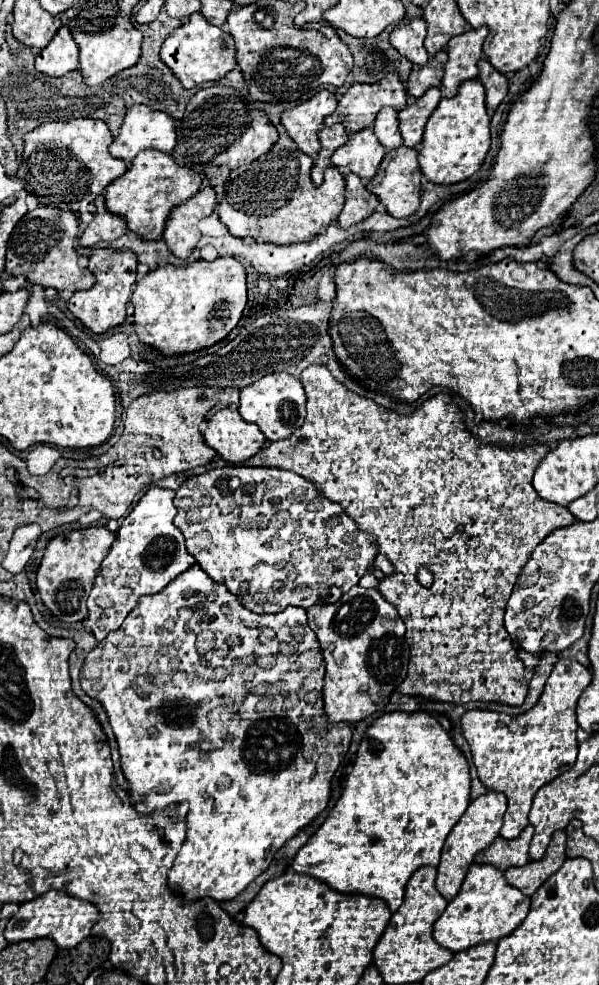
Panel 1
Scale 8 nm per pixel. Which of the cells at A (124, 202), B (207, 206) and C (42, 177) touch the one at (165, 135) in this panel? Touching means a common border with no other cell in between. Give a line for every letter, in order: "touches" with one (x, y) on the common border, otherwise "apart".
A: touches (147, 149)
B: apart
C: touches (114, 156)

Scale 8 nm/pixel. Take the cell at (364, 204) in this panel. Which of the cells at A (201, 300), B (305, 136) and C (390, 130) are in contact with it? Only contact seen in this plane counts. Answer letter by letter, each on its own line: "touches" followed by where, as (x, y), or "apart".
A: apart
B: apart
C: apart

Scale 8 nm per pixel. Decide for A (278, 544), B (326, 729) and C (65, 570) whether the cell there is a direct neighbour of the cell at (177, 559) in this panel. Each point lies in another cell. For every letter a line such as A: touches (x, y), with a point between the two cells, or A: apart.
A: touches (180, 529)
B: touches (146, 595)
C: touches (96, 576)

